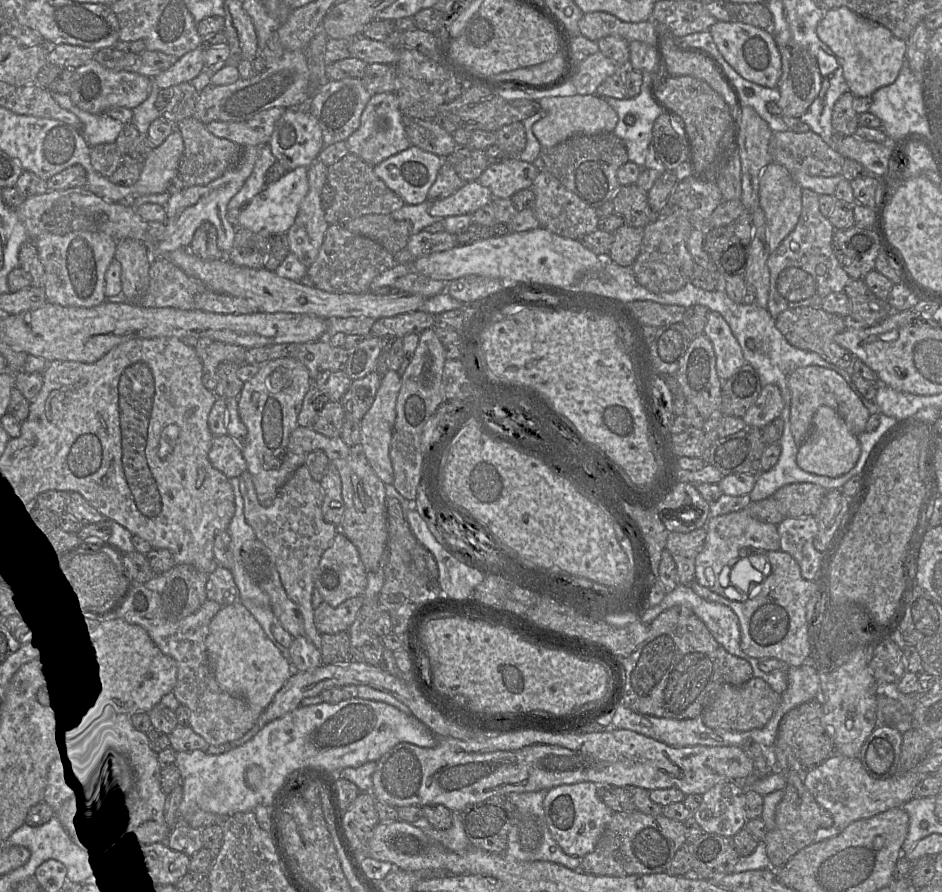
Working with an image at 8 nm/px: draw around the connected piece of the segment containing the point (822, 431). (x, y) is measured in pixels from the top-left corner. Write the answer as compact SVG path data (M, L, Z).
M820 406L812 419L807 438L798 447L796 463L804 471L831 478L848 473L861 454L858 437L853 434L843 418L831 407Z

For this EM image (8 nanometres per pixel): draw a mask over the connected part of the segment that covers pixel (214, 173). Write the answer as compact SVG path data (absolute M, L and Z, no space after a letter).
M194 117L178 122L176 130L182 136L184 150L178 165L178 176L184 188L205 186L235 167L242 157L242 147L234 142L211 134L206 125Z

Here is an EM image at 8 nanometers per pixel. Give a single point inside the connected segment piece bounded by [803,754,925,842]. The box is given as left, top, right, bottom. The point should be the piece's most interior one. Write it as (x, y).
(839, 784)

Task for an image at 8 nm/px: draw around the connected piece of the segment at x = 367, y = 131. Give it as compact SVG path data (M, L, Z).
M395 93L372 95L361 114L358 129L345 141L348 151L374 167L385 159L408 149L411 143L405 132L403 118Z

